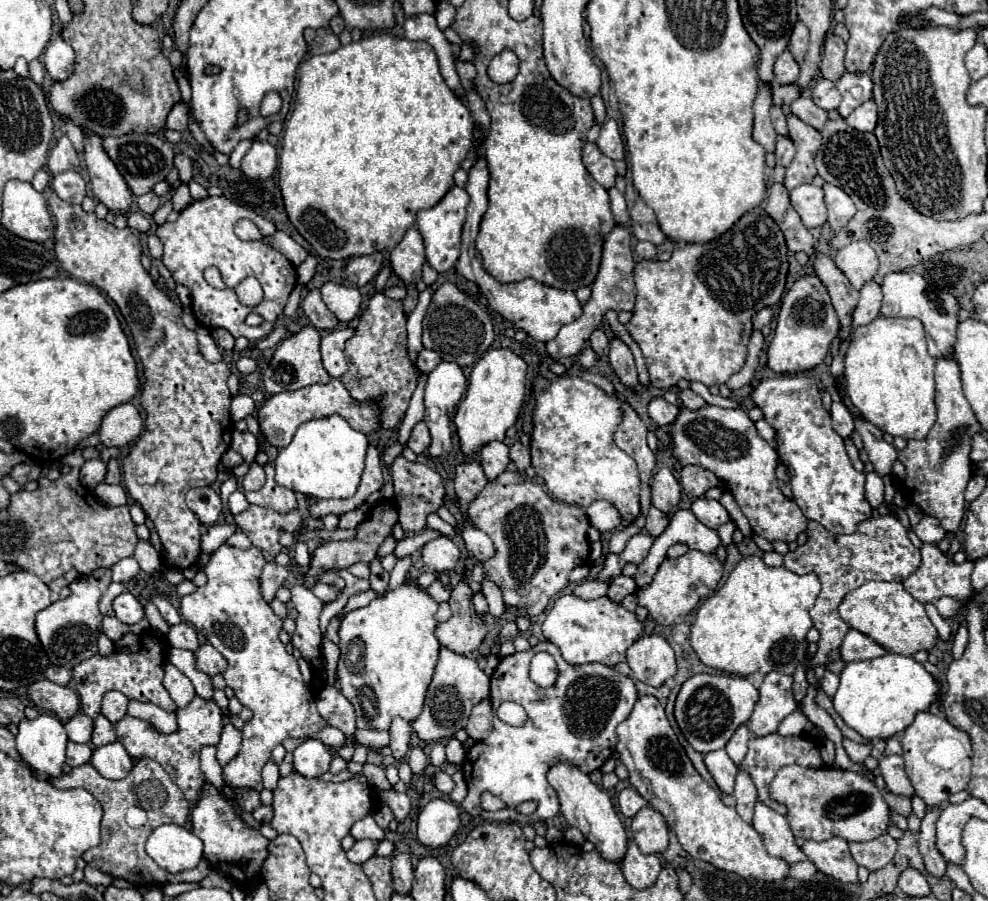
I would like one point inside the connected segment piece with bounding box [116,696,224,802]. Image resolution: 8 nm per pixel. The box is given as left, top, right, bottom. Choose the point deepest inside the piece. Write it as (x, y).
(200, 723)

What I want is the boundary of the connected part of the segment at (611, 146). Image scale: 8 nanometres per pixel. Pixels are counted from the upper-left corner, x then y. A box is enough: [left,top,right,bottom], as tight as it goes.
[596,120,624,160]

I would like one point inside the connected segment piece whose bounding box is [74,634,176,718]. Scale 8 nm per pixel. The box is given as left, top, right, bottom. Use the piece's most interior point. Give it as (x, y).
(139, 674)

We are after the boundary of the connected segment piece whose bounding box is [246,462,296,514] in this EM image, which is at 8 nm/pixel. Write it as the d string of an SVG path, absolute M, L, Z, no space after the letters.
M268 462L264 466L264 470L266 470L266 484L260 490L256 490L256 492L246 492L248 502L264 506L264 508L272 508L272 510L282 512L282 514L294 510L296 508L296 494L294 494L294 490L276 484L272 462Z

